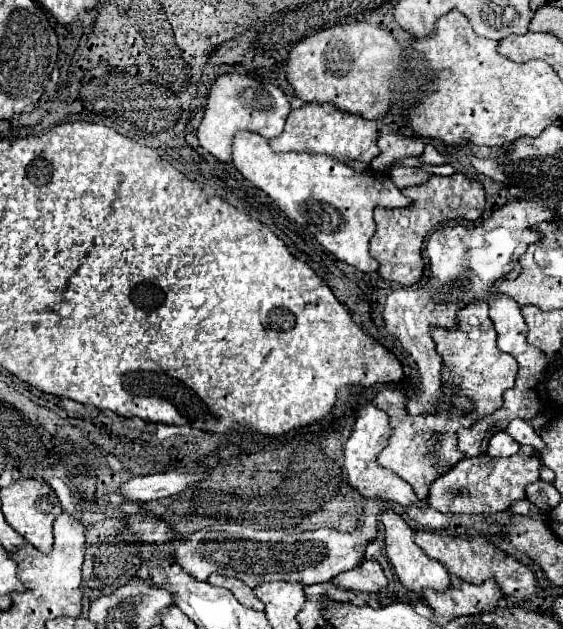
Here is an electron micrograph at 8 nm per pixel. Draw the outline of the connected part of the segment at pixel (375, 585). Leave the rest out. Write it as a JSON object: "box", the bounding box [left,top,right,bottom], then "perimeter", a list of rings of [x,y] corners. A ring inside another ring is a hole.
{"box":[331,559,387,593],"perimeter":[[[365,559],[357,569],[351,569],[351,571],[345,571],[345,573],[333,577],[331,585],[337,589],[381,593],[387,589],[387,577],[383,573],[383,567],[377,561]]]}

